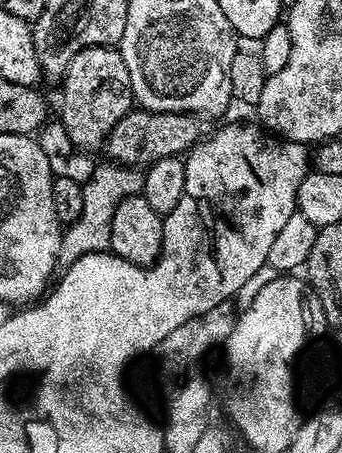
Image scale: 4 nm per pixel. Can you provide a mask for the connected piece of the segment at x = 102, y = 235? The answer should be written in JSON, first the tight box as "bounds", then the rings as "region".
{"bounds":[57,163,143,270],"region":[[[105,163],[94,173],[94,178],[83,184],[84,207],[80,210],[80,217],[65,226],[60,251],[58,252],[57,268],[66,270],[76,259],[80,259],[89,253],[100,253],[110,248],[110,232],[112,231],[112,219],[114,209],[126,197],[141,194],[143,174],[137,168],[119,165],[117,163]]]}

